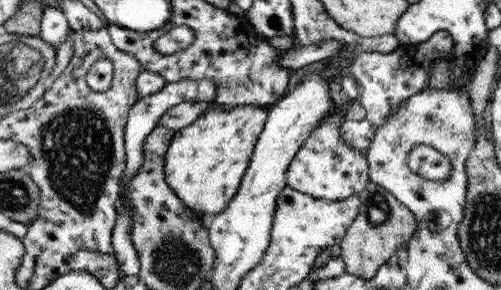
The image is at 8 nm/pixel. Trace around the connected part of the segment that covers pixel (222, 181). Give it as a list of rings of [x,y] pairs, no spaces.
[[[213,101],[193,125],[175,132],[166,153],[164,179],[187,208],[210,218],[228,207],[242,184],[266,126],[269,116],[266,107],[226,106]]]

